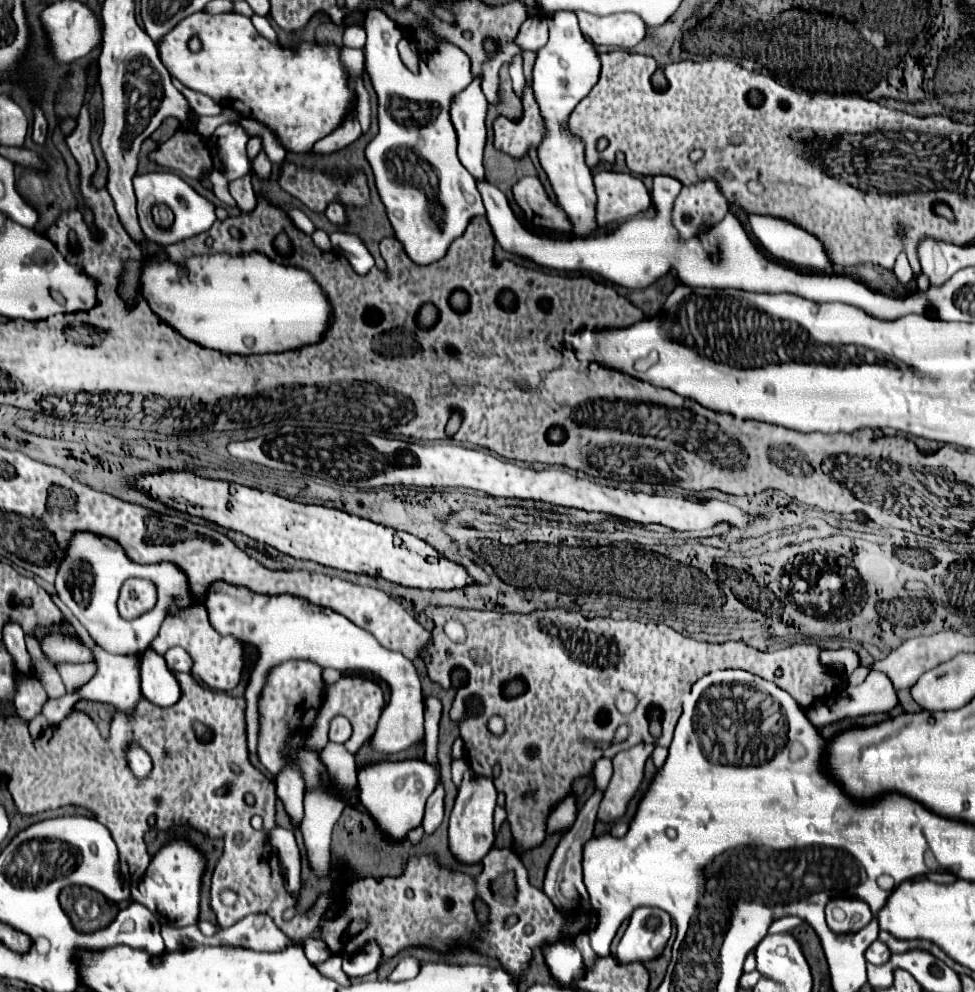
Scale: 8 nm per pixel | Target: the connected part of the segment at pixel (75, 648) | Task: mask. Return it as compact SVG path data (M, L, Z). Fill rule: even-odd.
M49 632L41 640L41 650L43 654L53 662L93 662L93 650L77 636L71 634L59 634L59 632Z

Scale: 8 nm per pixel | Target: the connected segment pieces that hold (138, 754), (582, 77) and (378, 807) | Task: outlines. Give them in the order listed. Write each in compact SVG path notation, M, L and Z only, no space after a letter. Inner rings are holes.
M135 742L127 746L127 764L133 770L133 776L137 776L137 780L145 780L149 776L149 772L151 772L149 754Z
M557 12L547 18L549 22L549 42L537 52L535 68L533 68L533 88L535 98L541 108L541 116L545 120L545 140L539 146L539 162L547 172L551 186L557 194L559 204L569 214L573 222L575 236L589 236L595 226L595 190L593 190L593 174L585 164L583 156L583 142L571 136L565 130L565 120L569 118L571 110L577 106L581 98L589 94L589 90L597 84L601 62L597 58L597 50L579 30L575 12Z
M405 760L405 762L379 762L359 770L357 774L361 784L361 806L375 820L377 828L391 842L399 844L407 838L409 830L421 826L425 800L432 794L441 780L440 765L429 766L425 760ZM421 782L421 786L413 784Z

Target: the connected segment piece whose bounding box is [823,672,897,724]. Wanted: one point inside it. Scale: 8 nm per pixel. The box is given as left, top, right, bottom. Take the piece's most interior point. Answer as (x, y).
(876, 694)

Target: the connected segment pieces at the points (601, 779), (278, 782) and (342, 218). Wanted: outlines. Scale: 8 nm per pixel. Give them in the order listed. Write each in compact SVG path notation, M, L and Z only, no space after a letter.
M609 758L597 760L597 764L595 764L595 784L597 784L597 788L605 790L607 784L609 784L609 780L611 780L611 774L613 774L611 760Z
M293 768L283 770L277 778L275 778L275 786L277 786L277 798L283 802L285 812L291 818L293 828L301 826L303 820L303 780L299 778L301 774L295 774Z
M331 204L327 210L325 210L325 216L333 222L333 224L345 224L347 222L347 216L345 216L345 208L341 204Z

